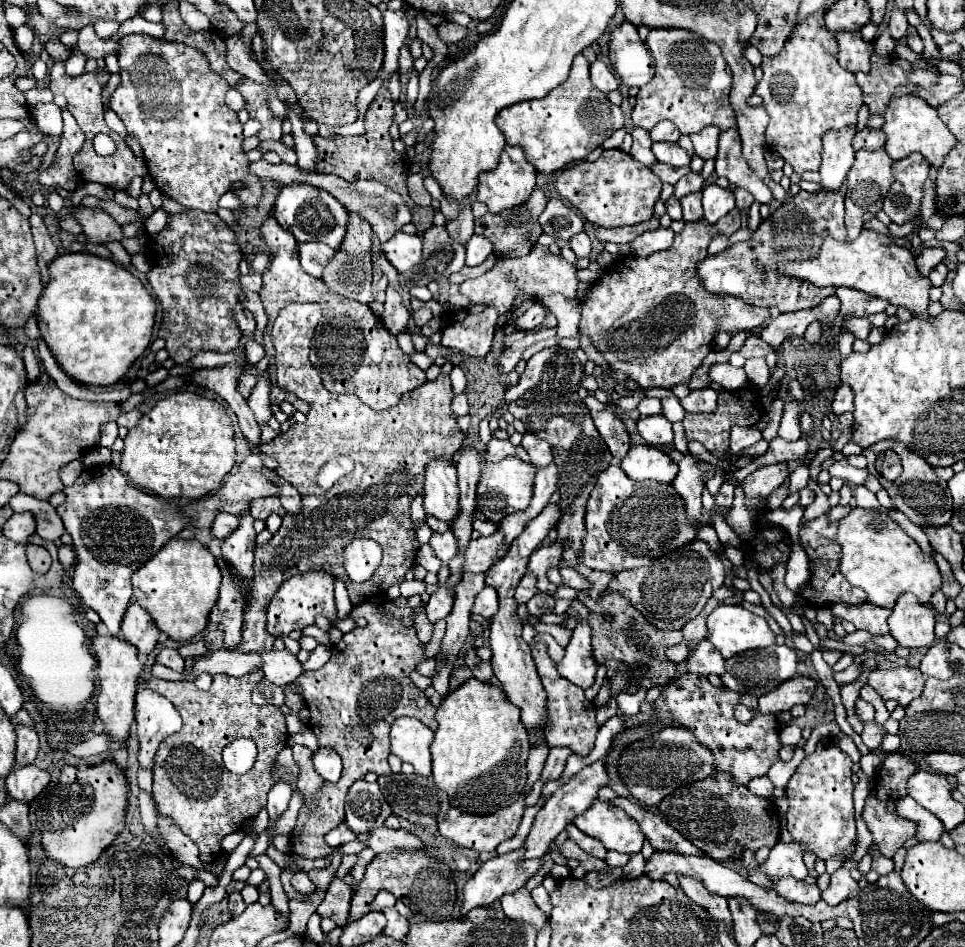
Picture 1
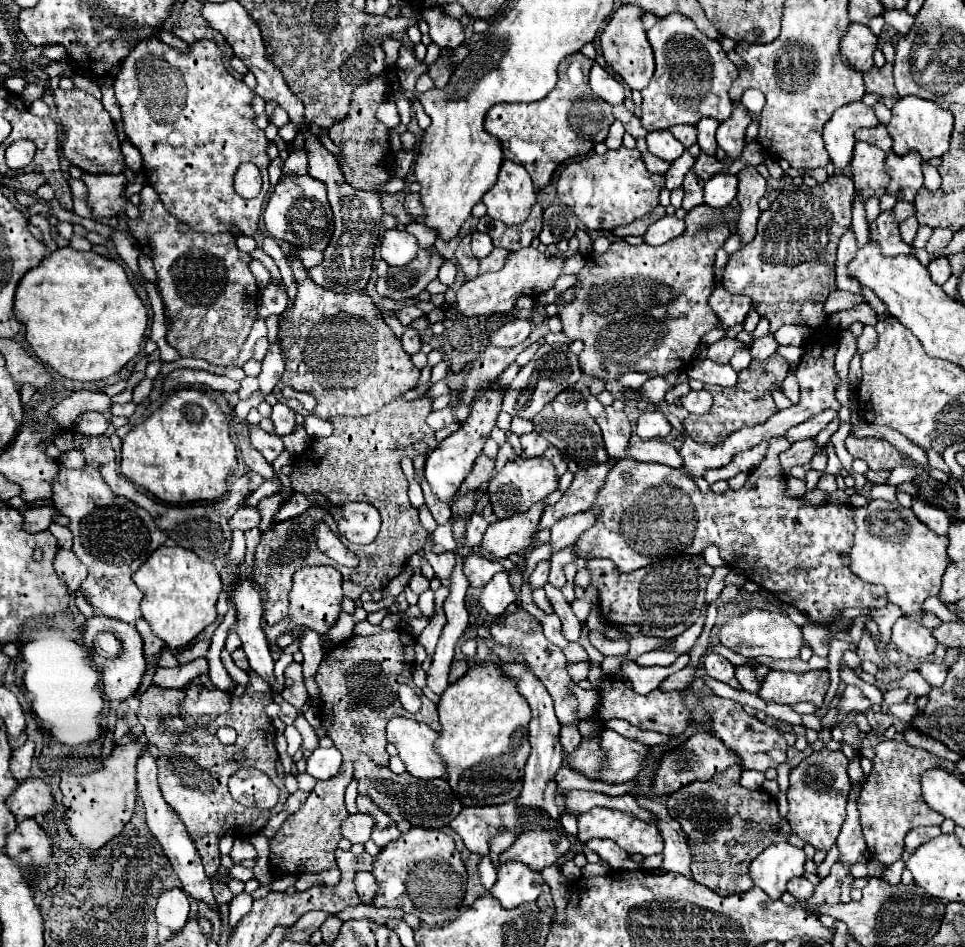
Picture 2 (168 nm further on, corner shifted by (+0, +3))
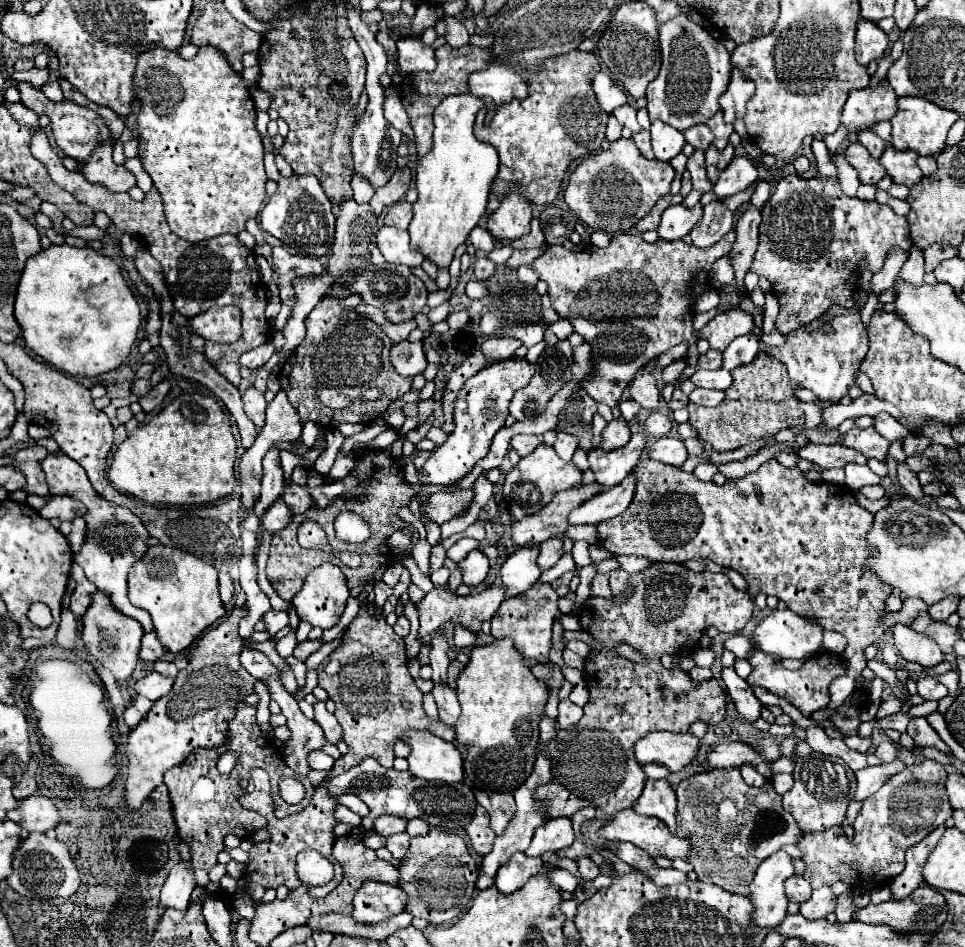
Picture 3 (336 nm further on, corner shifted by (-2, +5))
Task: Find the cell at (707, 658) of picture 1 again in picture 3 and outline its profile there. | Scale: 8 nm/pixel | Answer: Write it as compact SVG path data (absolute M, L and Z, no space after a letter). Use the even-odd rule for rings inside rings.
M733 667L723 669L723 683L727 687L727 693L737 709L737 713L747 719L749 723L757 721L761 715L761 701L755 697L753 689L747 685L745 679L741 679Z

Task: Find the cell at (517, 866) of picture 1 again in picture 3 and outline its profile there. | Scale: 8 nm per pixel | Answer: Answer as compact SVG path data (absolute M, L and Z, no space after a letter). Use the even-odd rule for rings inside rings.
M569 817L549 819L543 827L539 827L533 835L531 847L525 851L529 857L537 857L545 851L561 851L575 841L575 833Z

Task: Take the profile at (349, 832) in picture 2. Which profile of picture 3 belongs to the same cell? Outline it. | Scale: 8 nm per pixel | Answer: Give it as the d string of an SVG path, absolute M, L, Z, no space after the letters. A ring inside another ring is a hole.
M381 815L375 821L375 831L379 835L395 835L395 833L403 833L407 827L407 819L399 819L399 817L387 817Z

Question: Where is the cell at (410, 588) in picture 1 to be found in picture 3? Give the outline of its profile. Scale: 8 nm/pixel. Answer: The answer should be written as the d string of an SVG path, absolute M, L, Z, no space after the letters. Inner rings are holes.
M419 539L419 541L413 545L411 557L415 559L415 563L419 565L419 569L421 569L423 573L429 573L429 551L431 551L431 545L429 545L425 539Z

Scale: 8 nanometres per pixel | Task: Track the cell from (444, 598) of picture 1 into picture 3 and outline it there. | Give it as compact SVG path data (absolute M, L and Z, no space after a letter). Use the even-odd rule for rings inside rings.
M433 637L431 639L433 651L431 651L431 669L433 669L433 683L445 683L447 679L447 667L449 667L449 659L447 659L447 639L443 637Z

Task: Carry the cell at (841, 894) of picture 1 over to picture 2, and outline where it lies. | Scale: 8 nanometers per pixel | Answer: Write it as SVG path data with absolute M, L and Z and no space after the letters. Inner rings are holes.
M835 863L831 867L829 877L825 877L817 887L815 893L809 897L809 905L821 905L821 903L839 903L839 895L841 895L841 881L847 875L845 867L841 863Z

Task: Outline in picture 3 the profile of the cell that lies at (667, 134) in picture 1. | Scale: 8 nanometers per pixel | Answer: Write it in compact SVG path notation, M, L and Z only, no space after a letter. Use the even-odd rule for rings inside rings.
M695 125L695 127L685 131L685 141L691 143L695 149L705 151L713 143L713 135L711 135L711 129L707 125Z

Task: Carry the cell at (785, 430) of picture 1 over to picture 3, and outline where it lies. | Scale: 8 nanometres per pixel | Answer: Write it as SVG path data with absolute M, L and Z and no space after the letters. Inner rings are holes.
M643 457L633 471L637 477L637 491L631 507L627 507L623 515L597 525L601 547L609 549L615 557L637 555L649 561L683 563L689 559L711 559L721 567L741 573L747 581L745 591L751 597L759 593L775 595L785 601L791 611L817 619L827 631L845 635L847 647L843 662L847 663L851 677L857 677L867 667L865 653L855 651L865 651L865 647L873 645L889 627L899 623L909 625L919 613L928 609L924 601L912 597L904 600L900 611L885 612L885 601L893 589L867 565L867 559L875 555L871 543L867 543L873 513L857 503L855 493L847 485L813 483L797 467L787 469L773 459L741 479L727 479L723 485L699 481L679 467L669 467L647 457Z

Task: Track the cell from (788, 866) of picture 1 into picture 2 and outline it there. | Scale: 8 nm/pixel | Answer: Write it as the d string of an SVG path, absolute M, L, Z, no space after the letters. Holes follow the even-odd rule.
M777 843L765 849L749 867L749 877L771 899L779 899L785 893L785 885L791 877L805 873L805 853L789 843Z

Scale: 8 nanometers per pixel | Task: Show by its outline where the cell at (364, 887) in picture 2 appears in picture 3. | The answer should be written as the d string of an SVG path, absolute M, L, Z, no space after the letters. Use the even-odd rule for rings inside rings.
M367 881L353 901L353 919L363 925L381 923L405 911L407 893L401 887L391 887L377 881Z

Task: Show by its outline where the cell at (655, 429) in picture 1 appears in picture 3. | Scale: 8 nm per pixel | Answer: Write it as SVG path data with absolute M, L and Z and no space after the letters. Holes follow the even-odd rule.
M659 411L651 413L651 415L647 417L647 421L645 421L645 433L647 433L649 437L655 437L655 439L669 435L671 427L673 427L673 421L671 421L665 413L659 413Z

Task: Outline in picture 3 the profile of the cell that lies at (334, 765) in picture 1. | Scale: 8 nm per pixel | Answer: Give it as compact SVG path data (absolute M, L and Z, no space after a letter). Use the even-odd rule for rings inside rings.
M311 751L309 755L307 755L309 759L307 759L307 763L309 763L309 769L319 769L319 771L329 771L331 767L333 767L333 757L329 757L327 753L323 753L323 751Z

